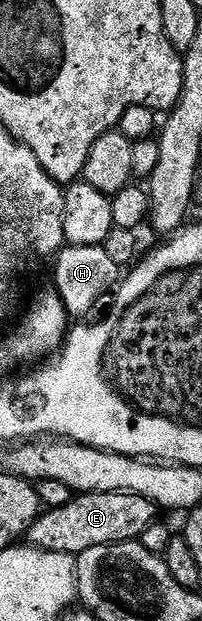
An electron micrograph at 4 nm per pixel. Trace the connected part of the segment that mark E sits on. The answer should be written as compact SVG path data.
M81 493L56 509L48 508L31 525L30 544L37 549L78 555L89 547L139 541L157 521L157 507L149 499L132 493Z

